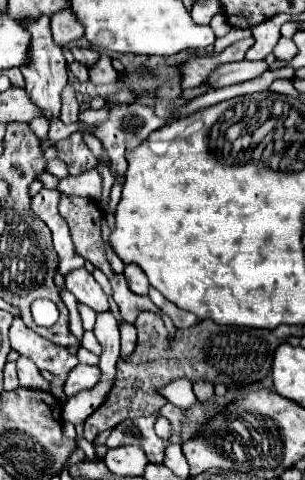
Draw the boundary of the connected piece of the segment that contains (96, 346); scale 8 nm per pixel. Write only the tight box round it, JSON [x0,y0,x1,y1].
[81,330,103,356]

